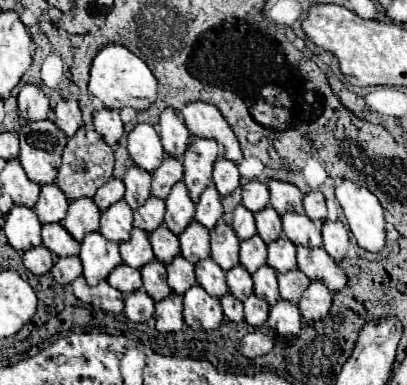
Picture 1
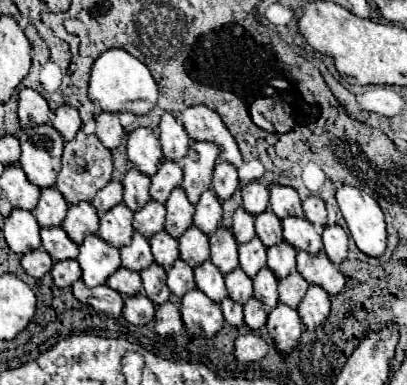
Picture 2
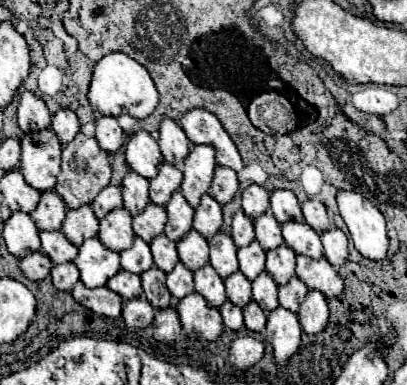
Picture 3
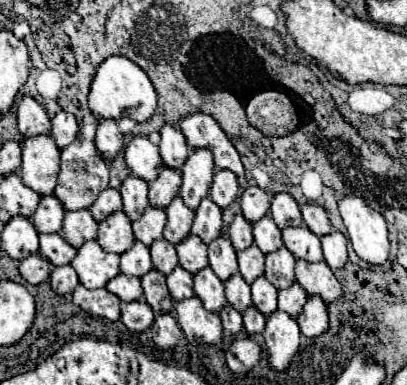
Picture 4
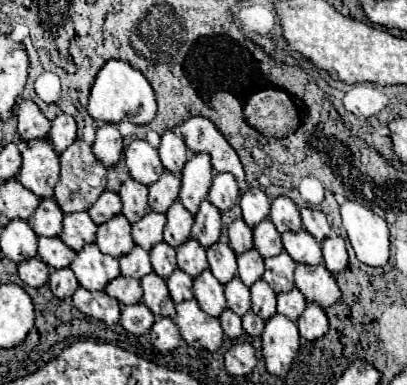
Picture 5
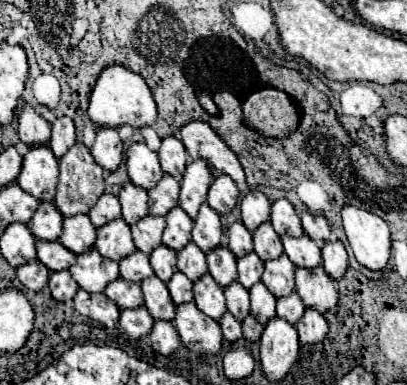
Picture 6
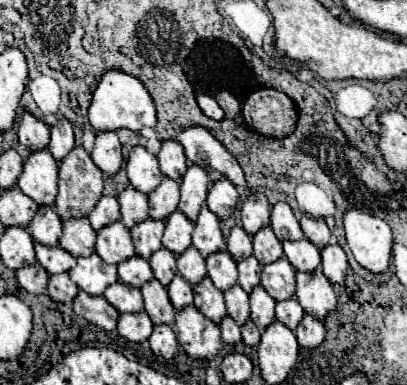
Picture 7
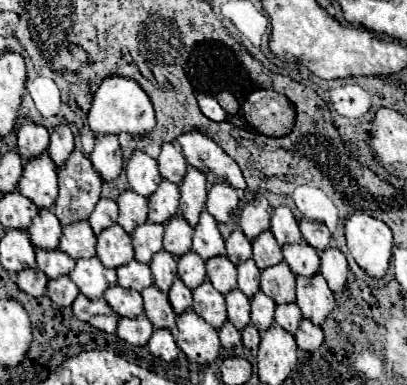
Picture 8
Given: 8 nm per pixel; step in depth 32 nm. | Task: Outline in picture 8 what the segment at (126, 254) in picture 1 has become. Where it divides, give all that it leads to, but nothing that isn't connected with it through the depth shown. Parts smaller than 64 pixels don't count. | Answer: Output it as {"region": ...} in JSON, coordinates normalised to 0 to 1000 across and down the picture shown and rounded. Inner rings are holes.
{"region":[[[324,675],[310,691],[295,691],[285,706],[290,706],[290,743],[300,748],[324,748],[324,753],[349,758],[354,748],[378,738],[364,686],[344,686],[334,675]]]}

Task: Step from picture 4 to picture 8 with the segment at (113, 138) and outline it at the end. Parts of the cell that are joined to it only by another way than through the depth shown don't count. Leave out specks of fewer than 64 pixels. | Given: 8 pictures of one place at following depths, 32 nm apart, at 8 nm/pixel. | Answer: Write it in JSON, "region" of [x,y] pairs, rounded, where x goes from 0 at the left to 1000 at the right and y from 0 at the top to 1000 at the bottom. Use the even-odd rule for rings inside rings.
{"region":[[[241,353],[221,421],[256,473],[275,473],[300,447],[300,390],[285,353]]]}

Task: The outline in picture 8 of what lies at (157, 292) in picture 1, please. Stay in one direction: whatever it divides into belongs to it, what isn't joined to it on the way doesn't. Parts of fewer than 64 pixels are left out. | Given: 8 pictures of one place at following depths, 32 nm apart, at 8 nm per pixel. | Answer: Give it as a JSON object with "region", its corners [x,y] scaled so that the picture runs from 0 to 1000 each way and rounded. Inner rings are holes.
{"region":[[[369,743],[349,758],[354,774],[354,821],[373,836],[378,852],[413,852],[423,857],[432,847],[432,816],[423,810],[423,795],[413,790],[413,769],[393,758],[393,748]]]}

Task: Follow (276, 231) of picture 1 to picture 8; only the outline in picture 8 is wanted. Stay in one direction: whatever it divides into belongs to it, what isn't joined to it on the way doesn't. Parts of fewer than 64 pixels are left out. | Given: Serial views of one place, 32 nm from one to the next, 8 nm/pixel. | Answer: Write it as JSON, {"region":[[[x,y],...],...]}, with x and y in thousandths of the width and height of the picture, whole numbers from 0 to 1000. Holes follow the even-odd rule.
{"region":[[[644,603],[644,608],[619,629],[619,644],[624,644],[619,675],[629,681],[629,691],[634,691],[639,701],[663,696],[668,686],[693,681],[693,644],[688,644],[683,629],[673,623],[668,603]]]}

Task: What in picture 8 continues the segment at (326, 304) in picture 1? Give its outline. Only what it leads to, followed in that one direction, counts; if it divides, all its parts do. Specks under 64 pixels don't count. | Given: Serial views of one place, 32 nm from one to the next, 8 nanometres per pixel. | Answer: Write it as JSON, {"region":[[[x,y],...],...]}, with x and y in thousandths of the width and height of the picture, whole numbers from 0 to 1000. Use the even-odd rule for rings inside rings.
{"region":[[[742,831],[737,836],[737,852],[727,862],[727,899],[747,914],[771,914],[776,904],[786,904],[791,883],[796,883],[796,868],[791,868],[791,852],[786,847],[771,847],[767,836],[757,831]]]}

